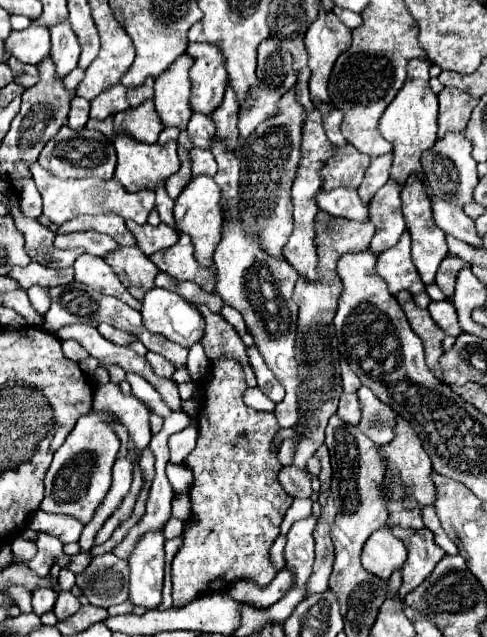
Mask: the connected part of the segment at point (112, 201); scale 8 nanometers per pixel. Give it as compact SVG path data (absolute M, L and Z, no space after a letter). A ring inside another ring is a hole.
M32 163L30 171L32 171L32 179L44 199L44 215L50 217L50 221L56 225L62 225L64 221L68 221L76 215L82 215L82 213L86 213L86 215L114 213L114 215L120 215L122 219L132 219L132 221L144 225L148 213L156 207L154 193L150 189L130 193L114 177L110 181L104 181L104 179L58 179L56 175L48 173L38 163Z

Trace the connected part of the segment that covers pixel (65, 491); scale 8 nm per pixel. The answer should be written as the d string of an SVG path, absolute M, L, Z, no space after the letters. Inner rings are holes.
M90 411L80 417L72 433L66 437L64 445L54 453L54 461L46 471L46 493L40 505L46 513L70 515L84 525L94 517L94 511L104 501L112 483L112 465L120 449L120 439L116 437L112 423L106 421L108 411Z

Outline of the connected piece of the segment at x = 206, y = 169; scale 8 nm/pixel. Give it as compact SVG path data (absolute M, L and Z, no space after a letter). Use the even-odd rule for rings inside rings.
M192 149L190 151L190 167L192 167L192 175L216 175L216 161L212 157L210 151L202 151L202 149Z

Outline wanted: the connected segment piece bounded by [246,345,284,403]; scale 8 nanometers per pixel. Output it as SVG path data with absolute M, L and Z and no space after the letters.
M252 345L246 349L248 351L248 361L250 362L250 367L252 367L253 372L256 376L257 386L260 391L274 403L280 403L284 399L284 387L278 385L276 377L272 377L272 371L264 365L258 349Z

